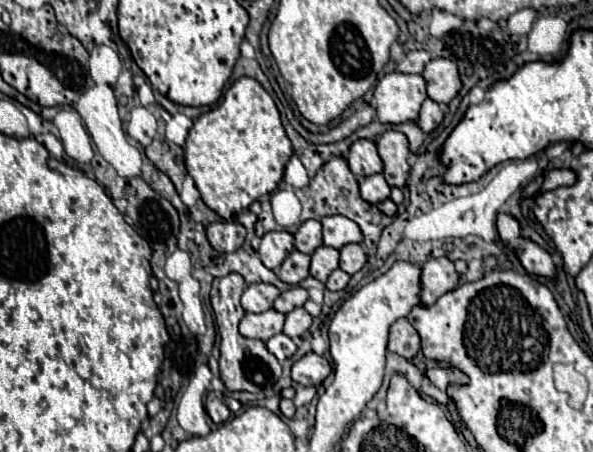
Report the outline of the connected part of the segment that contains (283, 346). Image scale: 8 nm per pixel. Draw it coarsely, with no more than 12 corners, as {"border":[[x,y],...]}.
{"border":[[283,333],[267,341],[267,349],[283,363],[297,351]]}

